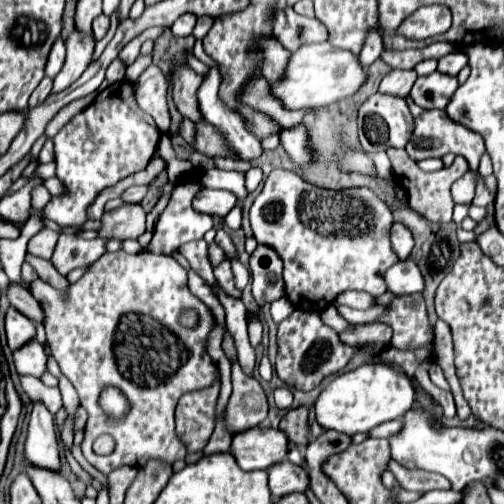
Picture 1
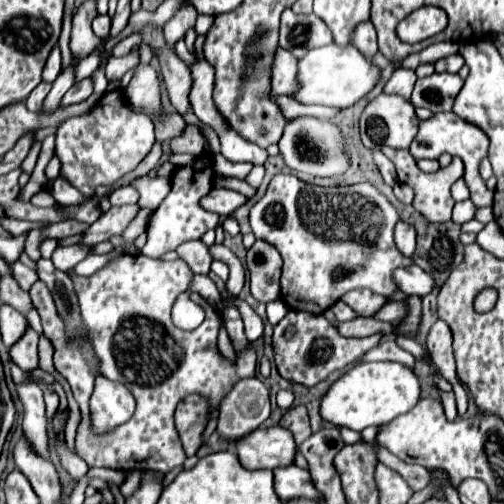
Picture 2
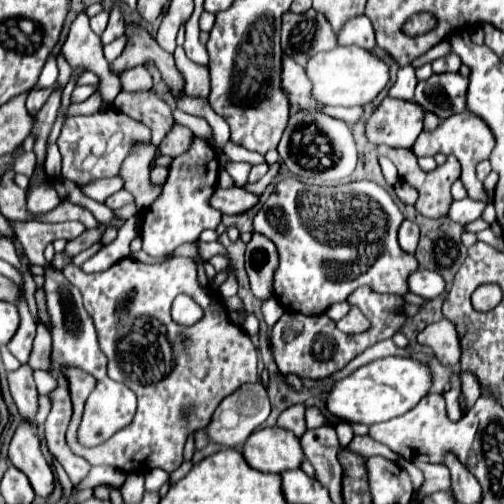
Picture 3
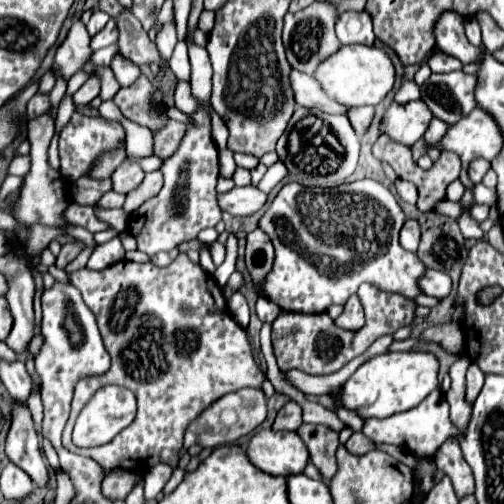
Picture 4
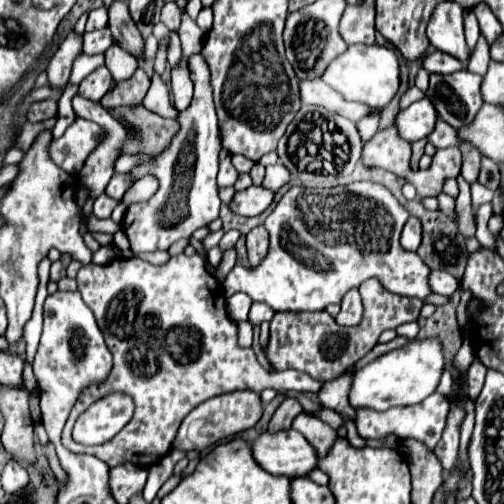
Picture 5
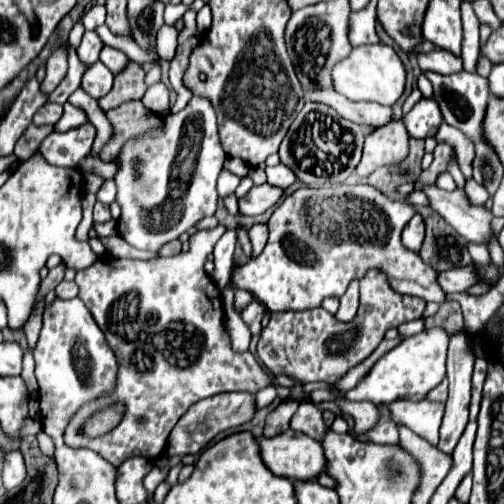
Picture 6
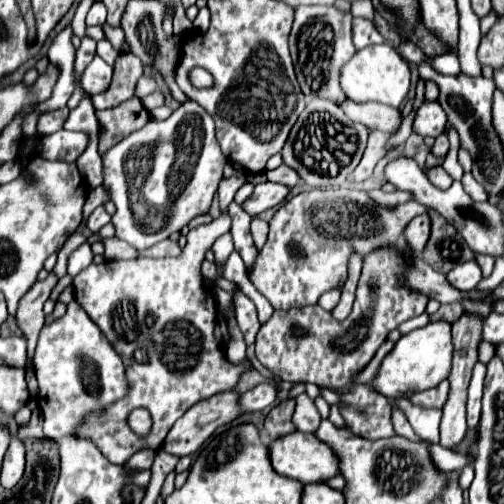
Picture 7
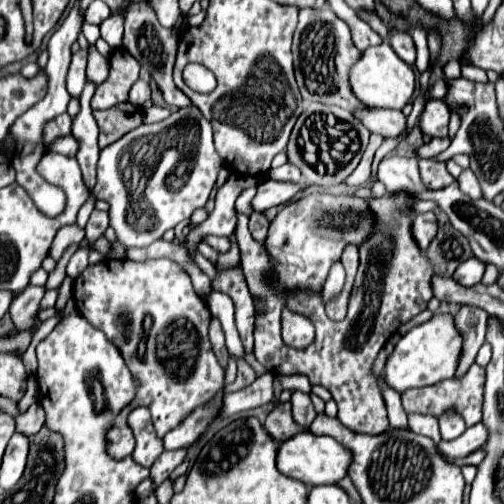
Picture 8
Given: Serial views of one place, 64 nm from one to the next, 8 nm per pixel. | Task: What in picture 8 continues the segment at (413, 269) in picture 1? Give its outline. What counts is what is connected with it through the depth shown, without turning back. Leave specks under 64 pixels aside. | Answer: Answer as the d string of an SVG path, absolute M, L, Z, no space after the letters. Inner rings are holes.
M468 258L466 262L462 262L456 268L456 272L454 272L452 278L458 280L460 284L464 284L464 286L474 286L474 284L478 284L482 280L484 270L486 270L484 262L480 262L478 258Z

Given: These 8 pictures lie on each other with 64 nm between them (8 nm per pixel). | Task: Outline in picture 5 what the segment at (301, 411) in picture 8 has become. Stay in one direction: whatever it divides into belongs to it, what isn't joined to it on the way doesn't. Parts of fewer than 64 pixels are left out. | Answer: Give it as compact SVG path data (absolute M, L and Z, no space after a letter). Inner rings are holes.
M300 412L300 416L294 418L292 428L302 432L304 438L316 448L318 456L322 458L324 452L328 452L328 444L332 444L332 440L336 440L336 432L334 428L330 428L328 424L324 424L316 414L312 412Z

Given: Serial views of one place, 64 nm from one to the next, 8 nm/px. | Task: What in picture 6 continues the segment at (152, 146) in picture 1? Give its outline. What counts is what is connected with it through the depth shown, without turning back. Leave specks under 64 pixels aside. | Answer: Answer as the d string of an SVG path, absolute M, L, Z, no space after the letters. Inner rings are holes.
M84 124L68 132L54 130L42 140L40 154L50 164L64 166L64 168L76 168L78 162L90 152L94 136L96 136L96 130L92 124Z

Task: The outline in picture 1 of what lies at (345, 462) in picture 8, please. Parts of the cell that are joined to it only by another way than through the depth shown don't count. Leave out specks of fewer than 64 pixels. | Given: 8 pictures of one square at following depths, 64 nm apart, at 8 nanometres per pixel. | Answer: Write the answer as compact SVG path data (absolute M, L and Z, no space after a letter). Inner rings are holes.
M250 428L232 438L232 454L242 470L268 470L288 456L288 436L278 428Z

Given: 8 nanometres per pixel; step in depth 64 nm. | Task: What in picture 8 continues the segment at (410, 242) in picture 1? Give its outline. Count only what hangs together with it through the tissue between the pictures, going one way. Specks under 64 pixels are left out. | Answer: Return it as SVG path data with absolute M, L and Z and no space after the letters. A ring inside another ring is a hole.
M424 212L424 214L418 214L412 222L412 234L416 238L416 242L420 244L420 250L426 252L428 244L434 240L438 232L438 222L436 222L436 216L434 212Z

